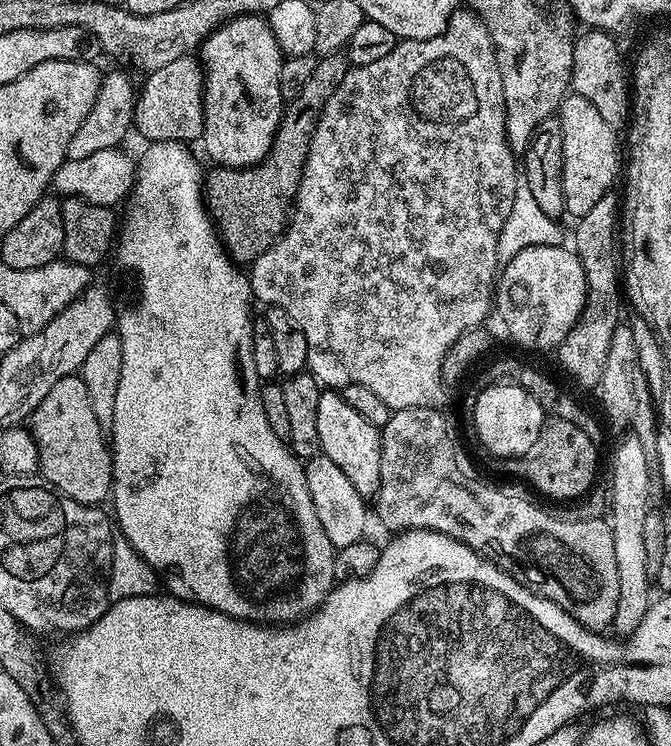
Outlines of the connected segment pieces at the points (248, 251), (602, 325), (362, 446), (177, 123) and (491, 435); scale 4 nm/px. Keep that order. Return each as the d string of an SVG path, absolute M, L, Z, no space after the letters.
M344 52L317 59L314 74L310 74L306 86L302 86L302 94L285 107L276 137L272 139L272 148L261 164L251 168L212 166L209 172L207 169L202 180L204 203L220 234L220 241L237 264L251 265L288 227L316 124L334 90L342 86L342 78L346 78L349 67L350 61Z
M609 194L598 198L596 205L575 221L574 251L582 262L588 293L578 322L554 352L565 374L584 388L595 389L602 382L610 339L614 338L616 327L622 320L619 308L620 298L622 302L622 244L618 239L618 200L616 202L614 197Z
M321 391L318 398L318 438L320 451L330 462L336 463L352 483L354 490L365 498L375 497L382 472L382 450L380 449L381 429L370 426L347 404L339 391Z
M189 54L178 58L175 62L169 62L167 66L162 66L162 70L154 70L147 73L143 77L144 85L141 83L138 88L138 95L136 98L136 118L134 121L135 131L141 132L145 136L145 141L155 142L158 140L179 140L181 142L193 142L192 140L199 141L204 134L204 69L195 55Z
M491 384L477 391L476 405L472 408L472 428L480 439L480 444L485 448L489 457L521 456L538 442L538 434L542 430L546 413L537 400L529 392L522 390L522 386L513 384Z

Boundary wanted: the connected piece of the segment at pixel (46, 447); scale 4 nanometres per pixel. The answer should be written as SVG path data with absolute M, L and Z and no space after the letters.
M79 374L54 382L50 394L46 394L46 398L42 398L42 402L38 402L32 412L30 431L38 446L39 475L51 487L79 504L100 506L109 499L112 491L112 450L106 439L106 430L98 422L98 418L94 418L94 406L90 406L90 394L86 394L86 382L82 382Z

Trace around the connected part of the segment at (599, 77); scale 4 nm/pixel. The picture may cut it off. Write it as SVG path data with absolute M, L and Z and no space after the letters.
M584 30L572 42L572 82L571 91L586 98L598 109L598 115L606 121L606 126L623 129L630 120L630 72L624 69L624 56L616 45L617 37L610 32Z

